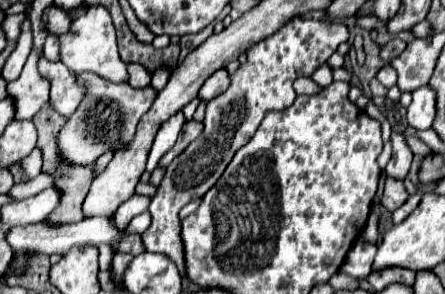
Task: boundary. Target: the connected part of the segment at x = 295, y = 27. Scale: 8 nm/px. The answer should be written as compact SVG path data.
M293 18L279 32L247 50L247 62L231 74L229 88L207 104L203 134L195 142L191 142L185 152L179 154L165 170L159 190L149 206L149 212L153 216L151 228L141 234L147 252L167 254L179 268L181 276L187 278L179 210L187 202L201 198L219 180L219 176L231 162L235 150L255 134L267 112L283 110L293 104L297 96L293 90L295 78L311 76L317 66L327 62L327 58L337 50L341 42L347 42L347 38L349 34L345 24Z

